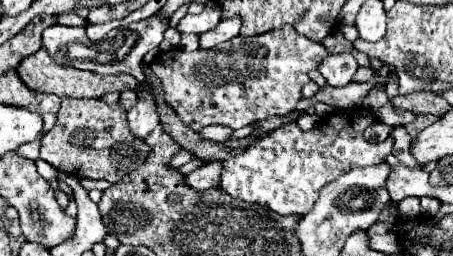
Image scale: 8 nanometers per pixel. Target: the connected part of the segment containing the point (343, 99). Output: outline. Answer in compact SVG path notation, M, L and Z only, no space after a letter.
M372 76L368 82L364 84L348 84L348 86L342 86L342 88L332 88L332 86L326 86L322 90L318 90L312 98L308 100L300 100L298 106L296 106L296 112L304 112L306 108L322 102L322 104L328 104L328 106L334 106L334 108L356 108L356 106L362 106L364 98L378 86L386 88L388 80L386 78L380 78L380 76Z

